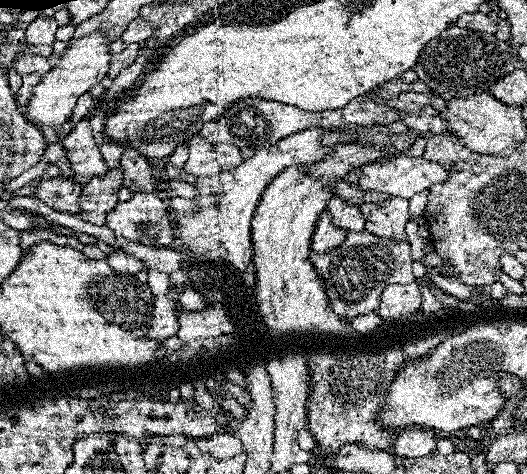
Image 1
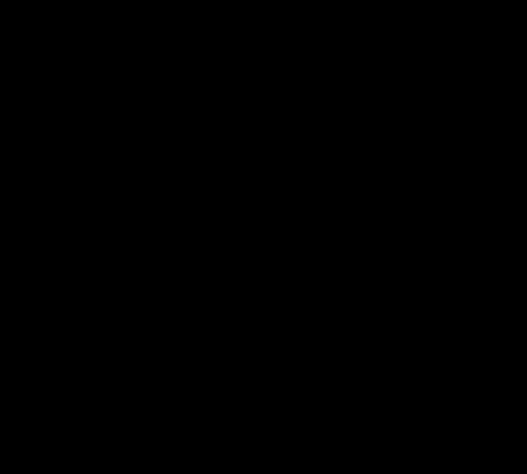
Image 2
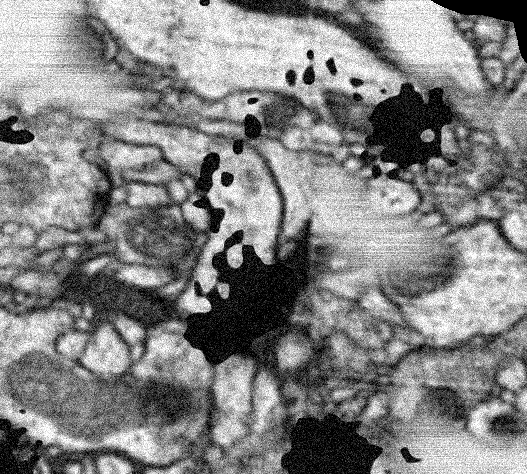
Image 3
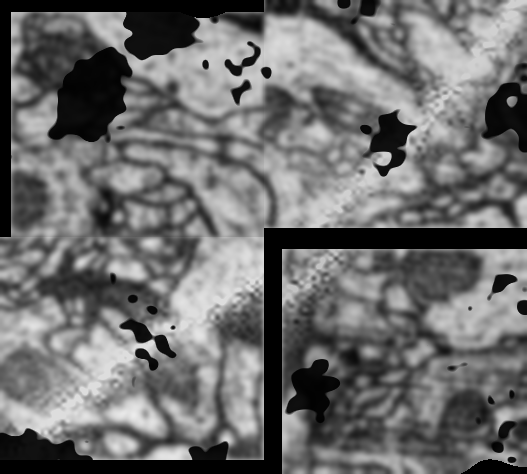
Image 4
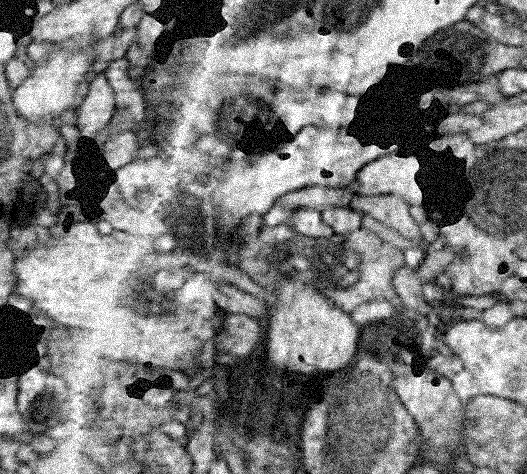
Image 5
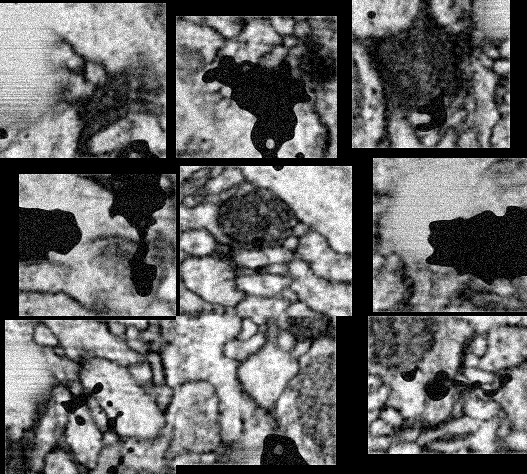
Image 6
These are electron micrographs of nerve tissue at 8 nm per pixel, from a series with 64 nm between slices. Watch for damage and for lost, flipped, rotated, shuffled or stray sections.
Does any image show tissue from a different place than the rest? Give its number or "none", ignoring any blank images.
none

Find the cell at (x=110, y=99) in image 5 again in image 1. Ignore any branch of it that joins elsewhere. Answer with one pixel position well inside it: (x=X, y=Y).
(x=84, y=158)

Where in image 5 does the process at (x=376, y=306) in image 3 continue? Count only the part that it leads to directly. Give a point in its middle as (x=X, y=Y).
(x=169, y=281)

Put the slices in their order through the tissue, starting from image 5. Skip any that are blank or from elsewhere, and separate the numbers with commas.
5, 6, 1, 4, 3

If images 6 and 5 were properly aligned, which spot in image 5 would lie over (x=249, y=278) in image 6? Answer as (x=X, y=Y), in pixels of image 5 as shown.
(x=459, y=117)

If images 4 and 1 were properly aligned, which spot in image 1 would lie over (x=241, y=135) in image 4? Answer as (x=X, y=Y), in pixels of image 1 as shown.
(x=287, y=129)

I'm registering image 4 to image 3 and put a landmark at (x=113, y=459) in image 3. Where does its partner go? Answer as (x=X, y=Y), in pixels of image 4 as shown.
(x=121, y=435)

